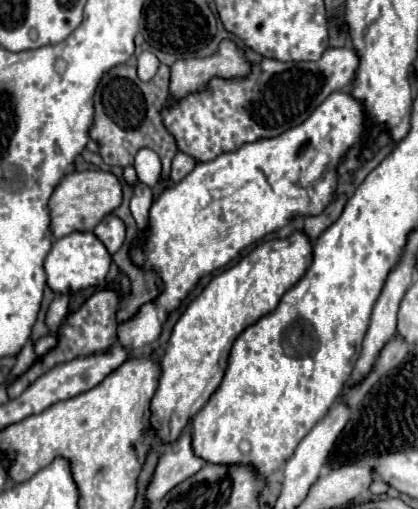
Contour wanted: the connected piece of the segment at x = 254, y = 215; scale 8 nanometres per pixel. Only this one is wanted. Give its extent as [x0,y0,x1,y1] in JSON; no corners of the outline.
[118,91,364,353]

